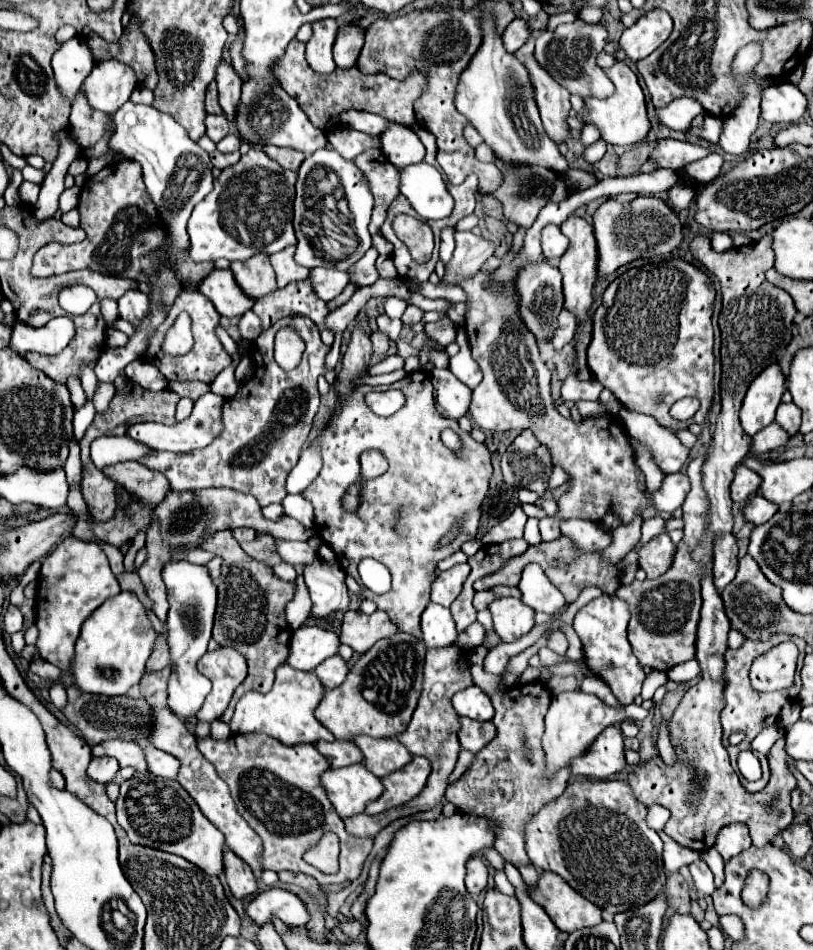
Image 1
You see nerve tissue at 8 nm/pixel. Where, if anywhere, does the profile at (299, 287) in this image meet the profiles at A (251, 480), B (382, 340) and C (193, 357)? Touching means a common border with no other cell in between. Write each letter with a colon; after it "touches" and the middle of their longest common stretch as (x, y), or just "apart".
A: touches (295, 315)
B: apart
C: apart

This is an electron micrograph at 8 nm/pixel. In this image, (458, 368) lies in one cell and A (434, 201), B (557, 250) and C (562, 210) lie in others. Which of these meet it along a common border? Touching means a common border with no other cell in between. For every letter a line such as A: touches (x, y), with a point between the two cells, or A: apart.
A: apart
B: apart
C: touches (473, 358)

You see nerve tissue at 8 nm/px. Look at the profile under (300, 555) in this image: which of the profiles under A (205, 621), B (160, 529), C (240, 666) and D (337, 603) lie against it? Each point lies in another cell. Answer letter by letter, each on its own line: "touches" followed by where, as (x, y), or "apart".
A: apart
B: touches (291, 539)
C: apart
D: touches (308, 563)

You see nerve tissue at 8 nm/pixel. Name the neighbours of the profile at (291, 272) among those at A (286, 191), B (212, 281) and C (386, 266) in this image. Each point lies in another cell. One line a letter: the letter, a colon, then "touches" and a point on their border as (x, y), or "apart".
A: touches (282, 249)
B: apart
C: apart

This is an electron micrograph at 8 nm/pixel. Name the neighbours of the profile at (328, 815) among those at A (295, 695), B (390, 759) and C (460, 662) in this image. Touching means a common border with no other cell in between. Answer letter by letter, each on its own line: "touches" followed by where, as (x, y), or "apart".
A: touches (274, 738)
B: apart
C: touches (351, 834)

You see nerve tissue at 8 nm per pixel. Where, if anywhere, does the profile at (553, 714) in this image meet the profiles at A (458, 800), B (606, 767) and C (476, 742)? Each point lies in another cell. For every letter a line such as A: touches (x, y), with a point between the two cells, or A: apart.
A: touches (542, 743)
B: touches (592, 742)
C: apart

